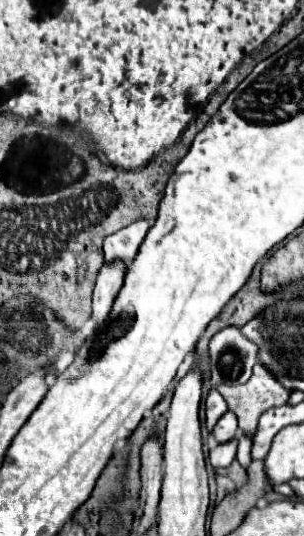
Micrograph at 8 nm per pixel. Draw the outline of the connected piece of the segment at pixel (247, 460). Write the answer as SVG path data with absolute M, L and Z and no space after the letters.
M240 437L238 439L240 441L240 445L238 445L238 455L236 455L236 459L240 461L240 465L244 467L244 469L248 469L248 465L252 463L252 457L250 457L250 445L252 445L252 441L248 441L248 437Z

